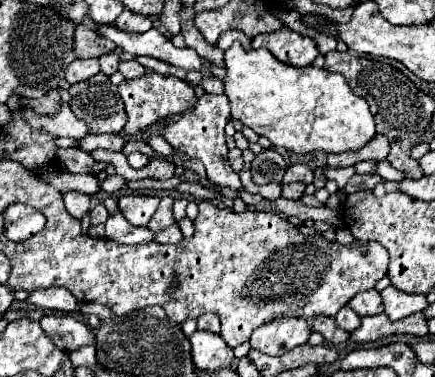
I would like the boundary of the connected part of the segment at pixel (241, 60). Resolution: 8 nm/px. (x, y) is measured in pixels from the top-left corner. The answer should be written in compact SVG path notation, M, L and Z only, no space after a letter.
M234 42L224 52L224 94L232 106L232 118L266 136L274 146L308 154L314 150L348 152L360 150L374 136L374 118L364 98L356 96L346 80L324 68L292 68L280 64L268 50L242 50Z

